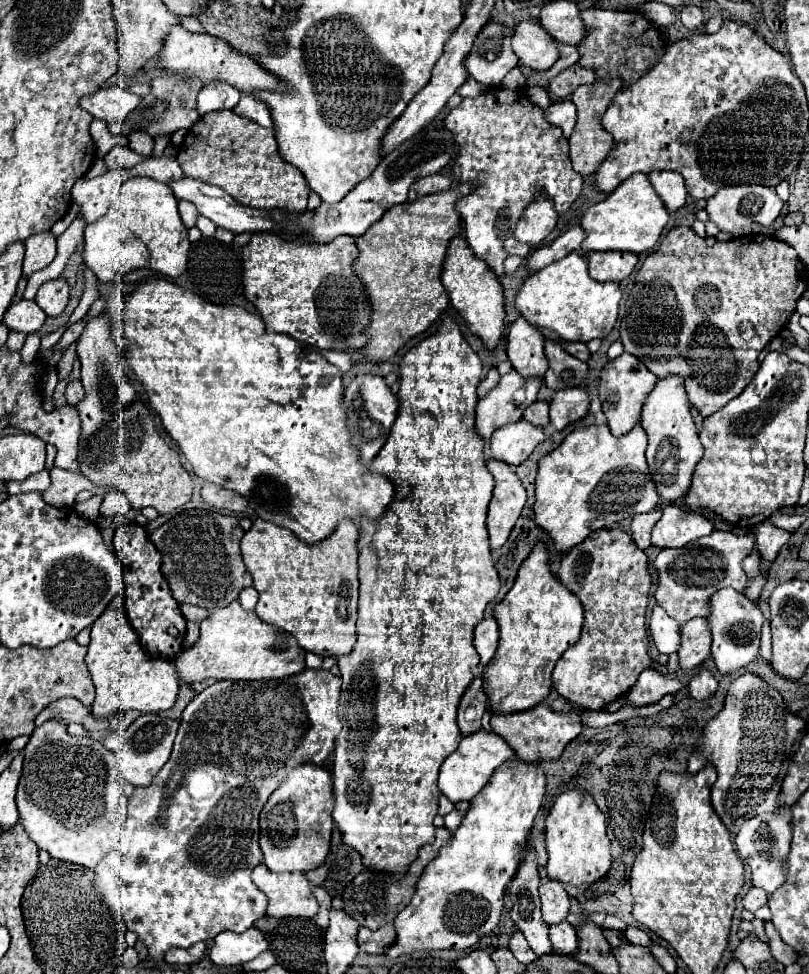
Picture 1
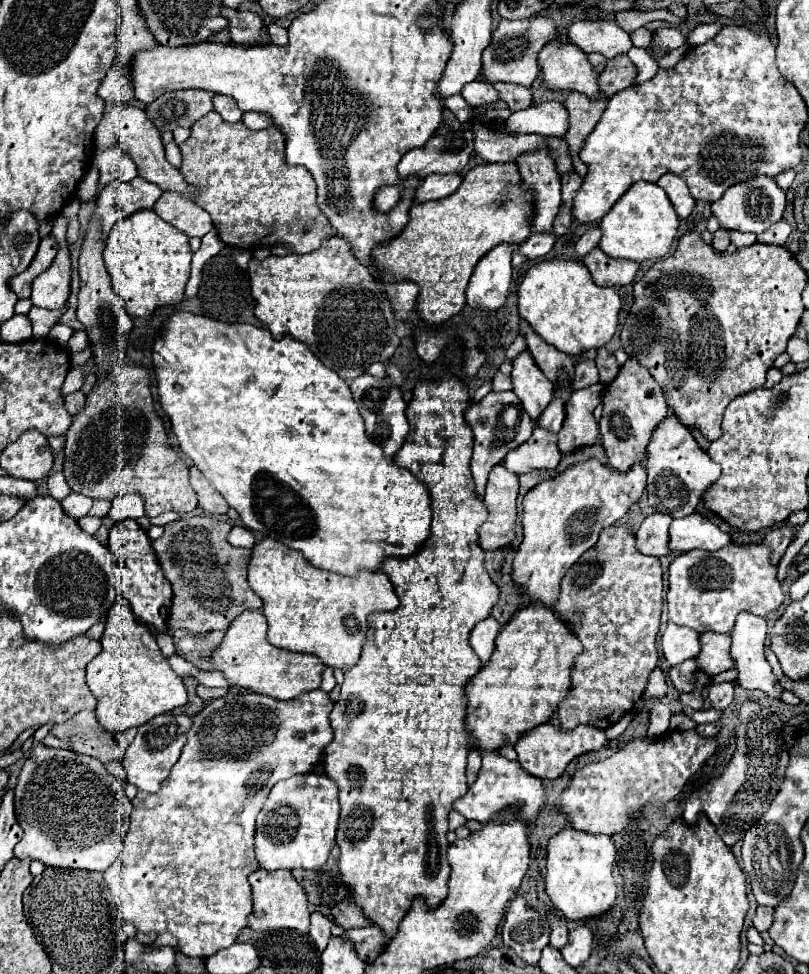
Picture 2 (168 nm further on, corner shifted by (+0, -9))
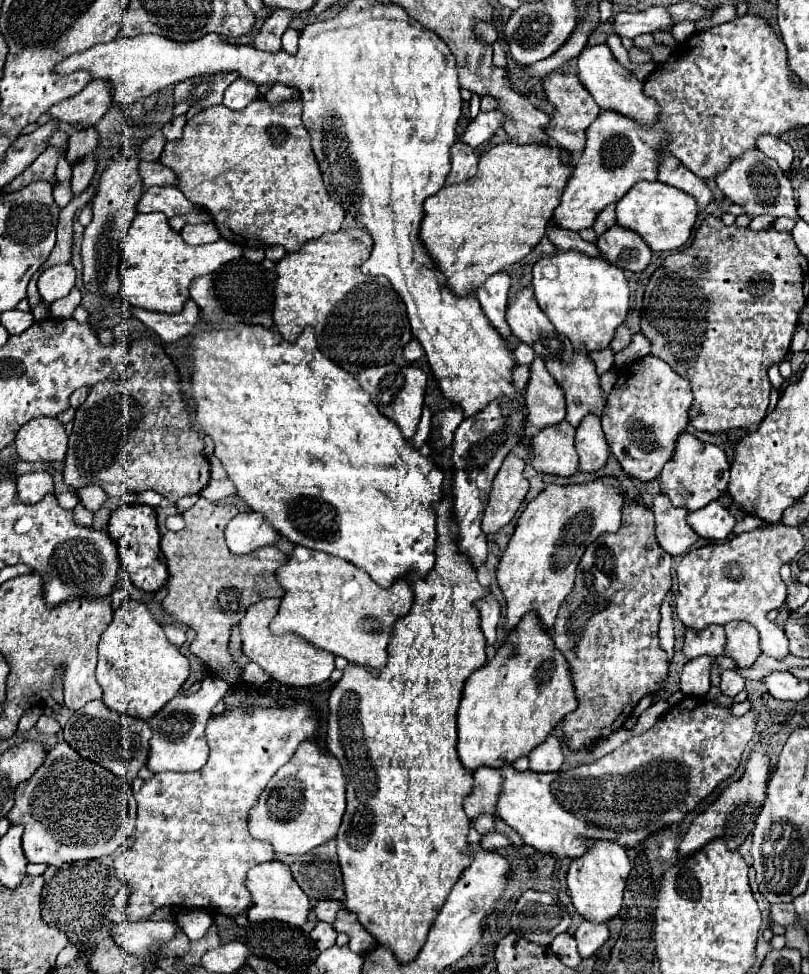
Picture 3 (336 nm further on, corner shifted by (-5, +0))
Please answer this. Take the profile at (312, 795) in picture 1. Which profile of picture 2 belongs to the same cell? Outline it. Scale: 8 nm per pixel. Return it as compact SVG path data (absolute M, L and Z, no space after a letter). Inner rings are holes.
M298 774L288 780L280 780L268 794L258 818L254 854L262 868L308 868L318 870L326 864L332 850L336 826L340 816L338 786L326 774ZM284 808L292 810L284 810Z

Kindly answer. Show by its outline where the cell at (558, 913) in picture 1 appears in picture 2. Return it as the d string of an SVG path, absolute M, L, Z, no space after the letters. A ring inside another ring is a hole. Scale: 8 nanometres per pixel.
M554 912L548 914L548 922L550 922L550 946L556 950L562 950L568 942L568 928L566 928L566 920L558 918Z

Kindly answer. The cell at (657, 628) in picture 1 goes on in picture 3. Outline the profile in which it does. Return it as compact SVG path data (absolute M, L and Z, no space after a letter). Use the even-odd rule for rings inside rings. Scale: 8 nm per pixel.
M707 625L701 633L695 629L687 629L683 653L685 657L693 659L699 655L723 655L725 633L721 625Z

